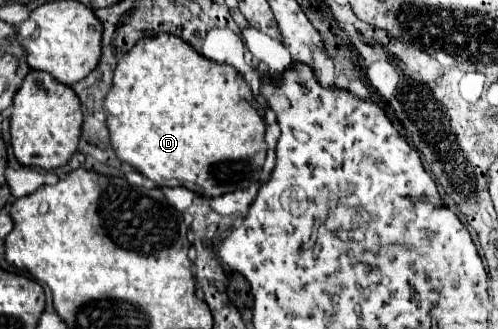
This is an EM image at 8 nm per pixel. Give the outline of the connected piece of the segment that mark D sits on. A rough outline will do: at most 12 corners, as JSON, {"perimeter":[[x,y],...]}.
{"perimeter":[[177,35],[105,97],[117,157],[159,187],[259,181],[255,95]]}

